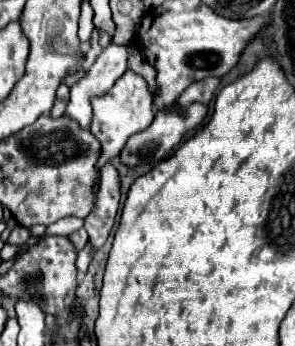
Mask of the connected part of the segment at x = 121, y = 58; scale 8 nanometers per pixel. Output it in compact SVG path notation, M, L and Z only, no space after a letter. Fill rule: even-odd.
M111 43L109 47L105 47L97 55L87 75L79 79L75 85L71 85L71 101L65 113L73 117L77 123L81 123L81 127L89 127L93 117L89 99L93 95L103 95L113 87L113 83L127 71L127 59L129 55L125 45Z

